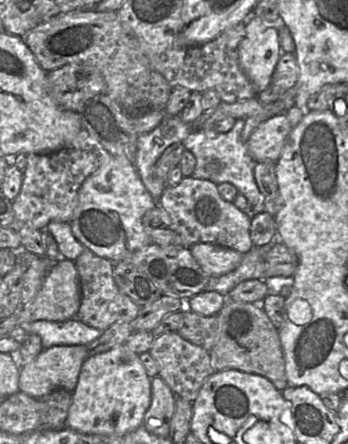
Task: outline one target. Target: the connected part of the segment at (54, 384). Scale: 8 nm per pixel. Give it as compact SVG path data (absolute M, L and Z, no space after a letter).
M85 345L53 346L42 350L34 360L21 366L19 391L35 399L56 389L73 392L87 358Z

